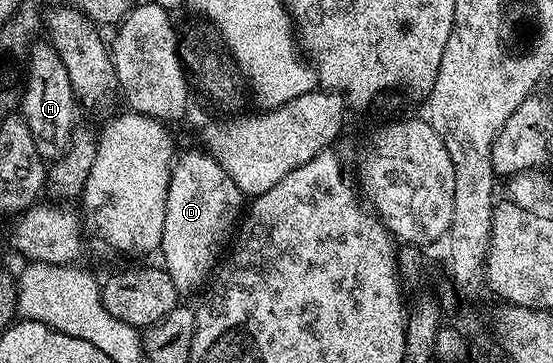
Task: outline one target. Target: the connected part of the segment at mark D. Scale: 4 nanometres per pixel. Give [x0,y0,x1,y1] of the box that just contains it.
[159,149,243,295]

